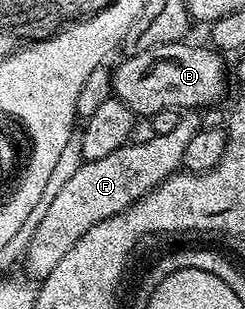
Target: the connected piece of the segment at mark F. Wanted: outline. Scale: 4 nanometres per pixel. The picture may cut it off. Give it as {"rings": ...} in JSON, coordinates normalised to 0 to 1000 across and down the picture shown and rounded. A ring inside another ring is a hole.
{"rings":[[[763,353],[735,369],[722,408],[690,430],[633,437],[624,456],[527,456],[429,508],[339,521],[314,560],[237,618],[167,728],[135,757],[135,773],[118,780],[102,828],[106,887],[143,909],[200,896],[200,883],[233,871],[249,832],[265,832],[265,819],[282,819],[282,806],[298,806],[298,793],[314,793],[314,780],[331,780],[363,741],[380,741],[380,728],[527,676],[576,638],[592,638],[592,625],[735,550],[747,540],[755,479],[816,408],[816,362]]]}

